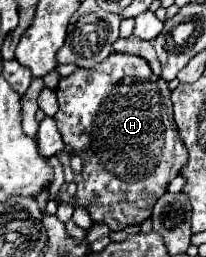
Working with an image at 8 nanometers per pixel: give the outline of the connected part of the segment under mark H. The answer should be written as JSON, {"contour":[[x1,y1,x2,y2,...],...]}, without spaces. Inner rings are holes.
{"contour":[[113,52,101,64,97,64,95,68,89,68,89,70,87,68,77,68,71,76,61,78,55,92,57,92,57,100,59,100,59,112,53,116,55,122,57,122,57,128,59,128,65,144,71,146,69,150,75,152,83,160,83,170,77,174,77,172,71,170,71,164,69,164,69,158,71,156,57,154,59,156,59,162,63,166,63,172,65,172,65,184,59,190,59,200,65,202,65,204,71,204,73,208,85,208,89,212,89,216,91,216,93,222,103,222,111,230,123,230,129,224,141,224,143,220,147,220,151,216,151,210,153,210,157,198,161,198,161,194,167,192,169,182,181,172,181,166,185,166,185,162,187,162,187,150,185,148,181,148,181,156,177,156,177,152,175,152,175,144,179,142,179,134,177,134,175,120,173,120,173,110,171,110,171,100,169,100,171,92,167,88,167,82,163,78,153,78,153,72,151,72,147,60,143,60,139,56,131,56,131,54]]}

